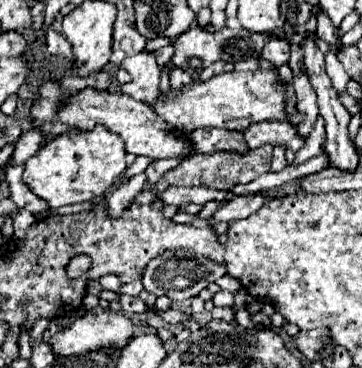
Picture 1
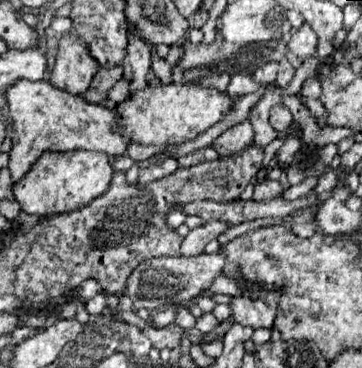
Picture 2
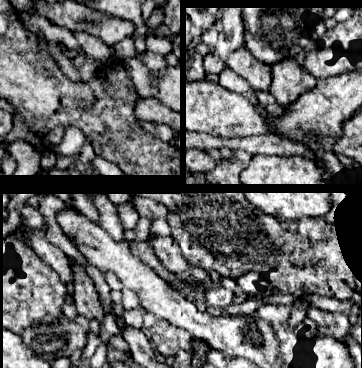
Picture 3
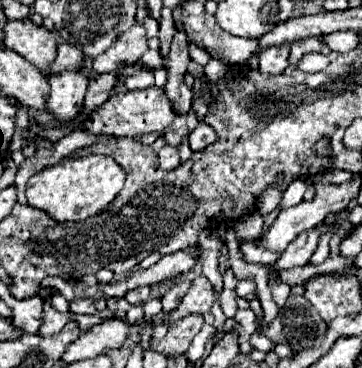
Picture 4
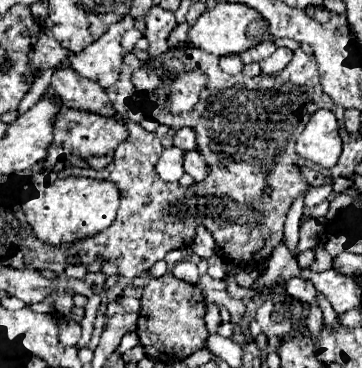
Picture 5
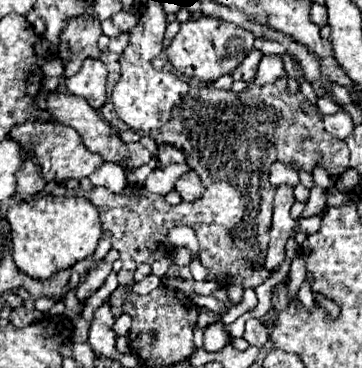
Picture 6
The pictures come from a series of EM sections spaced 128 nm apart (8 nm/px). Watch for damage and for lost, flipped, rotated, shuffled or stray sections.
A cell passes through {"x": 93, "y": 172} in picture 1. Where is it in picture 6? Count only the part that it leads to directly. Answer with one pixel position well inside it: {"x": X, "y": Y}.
{"x": 50, "y": 235}

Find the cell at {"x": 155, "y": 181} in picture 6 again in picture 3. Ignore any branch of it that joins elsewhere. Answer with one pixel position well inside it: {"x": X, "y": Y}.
{"x": 200, "y": 162}

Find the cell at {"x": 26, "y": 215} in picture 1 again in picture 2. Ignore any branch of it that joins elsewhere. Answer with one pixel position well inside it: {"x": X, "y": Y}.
{"x": 10, "y": 209}

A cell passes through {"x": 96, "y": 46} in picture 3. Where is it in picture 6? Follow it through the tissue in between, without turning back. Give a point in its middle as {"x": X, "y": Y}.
{"x": 272, "y": 69}

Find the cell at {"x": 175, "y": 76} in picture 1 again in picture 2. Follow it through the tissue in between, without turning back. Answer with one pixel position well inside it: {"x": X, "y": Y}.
{"x": 164, "y": 71}

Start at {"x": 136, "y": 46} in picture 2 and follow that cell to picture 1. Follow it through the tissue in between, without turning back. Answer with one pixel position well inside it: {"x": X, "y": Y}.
{"x": 144, "y": 87}

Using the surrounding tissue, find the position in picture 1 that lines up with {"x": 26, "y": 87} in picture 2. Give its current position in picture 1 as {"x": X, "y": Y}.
{"x": 35, "y": 80}

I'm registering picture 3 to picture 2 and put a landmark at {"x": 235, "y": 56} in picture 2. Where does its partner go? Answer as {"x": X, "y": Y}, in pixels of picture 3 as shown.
{"x": 121, "y": 27}

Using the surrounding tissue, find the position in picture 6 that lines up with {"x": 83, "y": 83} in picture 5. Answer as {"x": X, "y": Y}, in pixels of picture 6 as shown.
{"x": 70, "y": 96}

